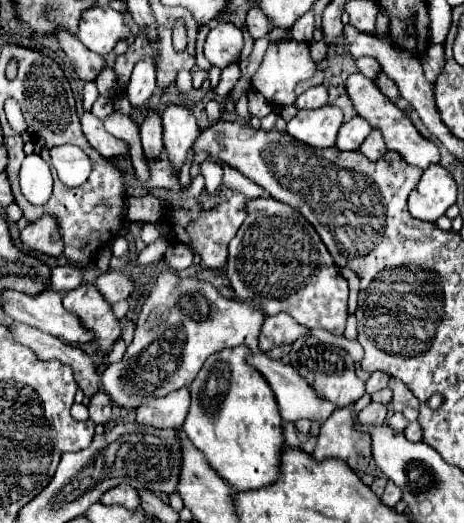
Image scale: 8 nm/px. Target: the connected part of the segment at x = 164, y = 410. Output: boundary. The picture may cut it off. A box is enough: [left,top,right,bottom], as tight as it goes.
[136,387,190,429]

